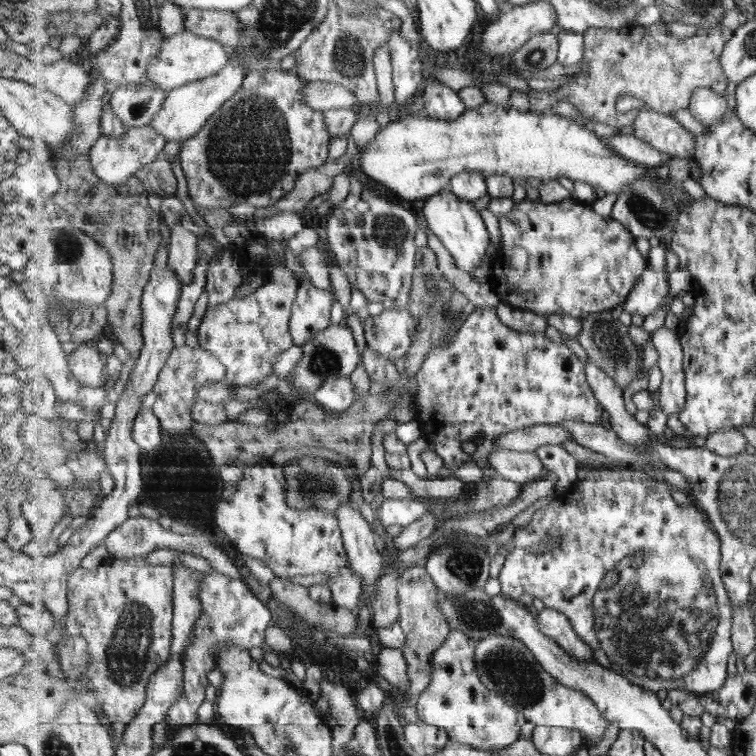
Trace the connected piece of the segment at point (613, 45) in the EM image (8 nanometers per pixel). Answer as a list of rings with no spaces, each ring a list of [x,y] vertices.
[[[731,9],[724,14],[719,27],[695,32],[686,39],[671,36],[667,22],[662,19],[649,26],[590,28],[584,41],[582,69],[567,76],[570,78],[567,84],[552,93],[531,91],[532,111],[544,114],[557,101],[568,101],[595,125],[603,123],[620,128],[633,126],[640,115],[637,108],[621,114],[617,110],[617,100],[621,96],[635,97],[643,101],[647,110],[671,115],[677,110],[689,109],[693,93],[699,88],[724,94],[730,80],[722,67],[721,57],[729,40],[749,17],[744,9]]]

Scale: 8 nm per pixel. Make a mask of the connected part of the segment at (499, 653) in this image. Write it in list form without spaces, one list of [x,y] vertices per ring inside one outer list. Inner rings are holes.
[[[492,635],[476,646],[476,663],[481,680],[487,688],[505,698],[535,726],[567,727],[577,730],[586,740],[597,743],[607,734],[611,722],[584,692],[561,684],[531,653],[524,643],[506,635]]]

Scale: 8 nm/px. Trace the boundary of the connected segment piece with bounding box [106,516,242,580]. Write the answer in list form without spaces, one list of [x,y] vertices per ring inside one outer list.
[[[129,517],[121,526],[118,526],[107,538],[107,549],[113,556],[117,558],[123,557],[145,557],[149,552],[157,550],[157,548],[173,548],[173,550],[188,551],[192,555],[201,556],[210,565],[220,571],[225,576],[231,576],[235,580],[242,580],[237,566],[233,564],[233,560],[221,551],[217,545],[207,535],[195,535],[195,534],[178,534],[163,528],[161,524],[156,520],[152,520],[146,517]]]

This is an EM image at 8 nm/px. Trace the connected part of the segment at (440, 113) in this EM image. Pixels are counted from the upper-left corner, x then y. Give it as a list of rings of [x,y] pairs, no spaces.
[[[425,81],[421,94],[425,99],[426,116],[443,119],[457,120],[467,112],[467,106],[459,97],[459,92],[451,90],[447,84]]]

